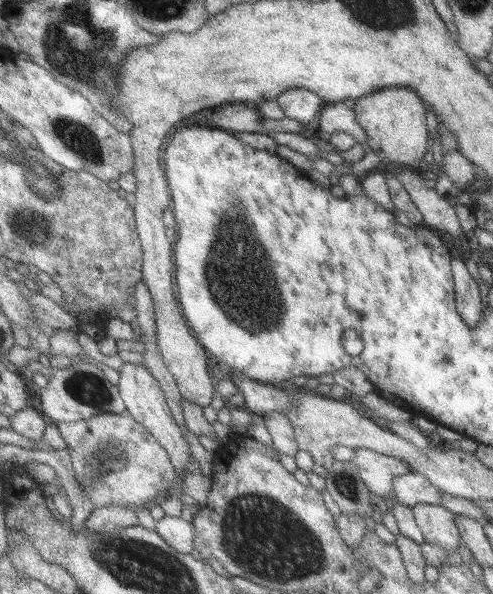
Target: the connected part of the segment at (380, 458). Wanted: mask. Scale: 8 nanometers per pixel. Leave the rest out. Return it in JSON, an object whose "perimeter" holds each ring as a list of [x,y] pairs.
{"perimeter":[[[363,448],[354,450],[351,461],[357,467],[357,473],[368,491],[375,493],[377,498],[390,497],[394,502],[393,478],[411,471],[408,464],[399,459]]]}

